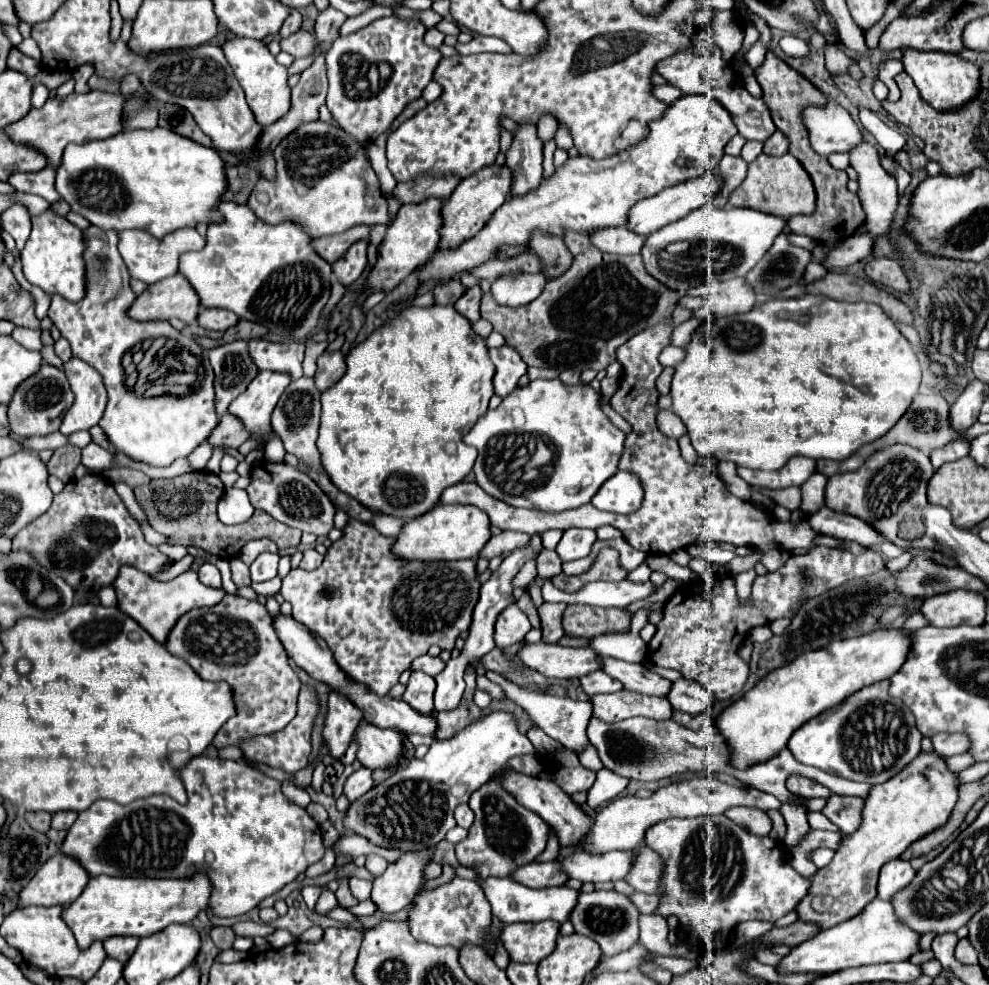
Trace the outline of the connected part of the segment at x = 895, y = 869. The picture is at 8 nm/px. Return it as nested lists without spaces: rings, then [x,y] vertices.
[[[899,858],[891,860],[891,862],[887,862],[887,866],[881,868],[879,884],[877,884],[877,896],[881,900],[891,902],[895,892],[901,892],[903,888],[907,888],[907,884],[911,884],[913,878],[915,878],[915,872],[913,872],[909,862],[903,862]]]

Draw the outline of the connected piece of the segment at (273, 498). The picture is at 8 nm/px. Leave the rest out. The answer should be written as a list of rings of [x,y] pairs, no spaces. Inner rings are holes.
[[[259,460],[259,464],[251,466],[251,482],[245,490],[251,498],[253,508],[265,510],[269,516],[287,524],[289,528],[311,532],[315,536],[327,536],[329,530],[333,528],[335,506],[309,476],[305,476],[287,462],[273,464],[267,460]]]

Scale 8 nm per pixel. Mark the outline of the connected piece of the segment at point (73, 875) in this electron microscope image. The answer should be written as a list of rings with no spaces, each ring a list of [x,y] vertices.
[[[59,852],[21,890],[19,906],[67,906],[83,892],[89,878],[75,856]]]

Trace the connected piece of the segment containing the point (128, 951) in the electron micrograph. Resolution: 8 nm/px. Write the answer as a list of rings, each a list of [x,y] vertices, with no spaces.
[[[113,936],[113,938],[103,940],[103,946],[105,946],[107,956],[111,956],[119,962],[127,962],[131,958],[131,954],[135,952],[137,942],[139,942],[139,938],[135,938],[135,936]]]

